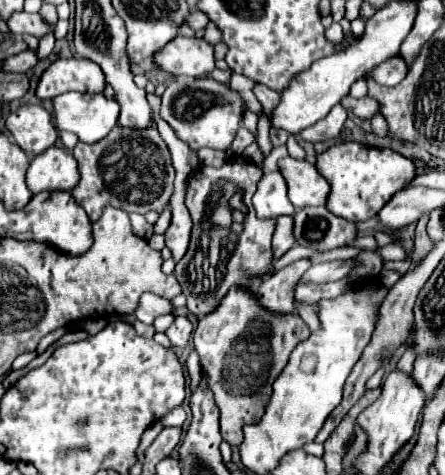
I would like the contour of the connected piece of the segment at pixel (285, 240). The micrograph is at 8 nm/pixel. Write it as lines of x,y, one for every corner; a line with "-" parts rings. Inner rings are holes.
280,216
276,224
276,232
272,238
272,252
274,258
280,258
294,246
294,216

